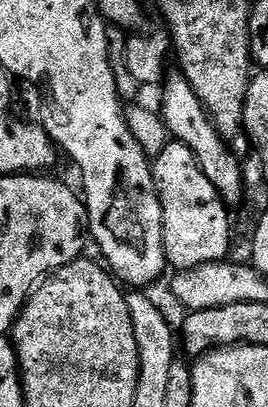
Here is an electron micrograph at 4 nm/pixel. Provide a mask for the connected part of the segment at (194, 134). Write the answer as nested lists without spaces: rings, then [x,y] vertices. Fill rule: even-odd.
[[[170,73],[165,76],[160,90],[162,90],[160,114],[162,120],[166,122],[169,138],[188,145],[188,149],[192,149],[200,169],[204,169],[204,177],[212,181],[212,185],[218,191],[219,197],[225,201],[227,208],[235,209],[234,207],[240,206],[242,194],[247,194],[248,191],[246,178],[242,176],[243,160],[241,158],[238,160],[234,156],[233,149],[230,148],[233,146],[220,137],[202,102],[196,97],[192,85],[188,85],[188,81],[181,73],[174,73],[174,75]]]

